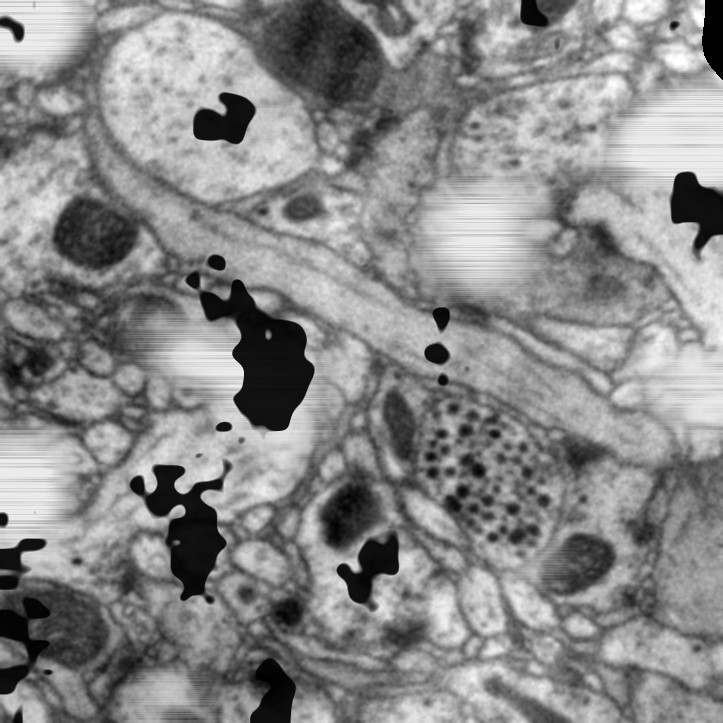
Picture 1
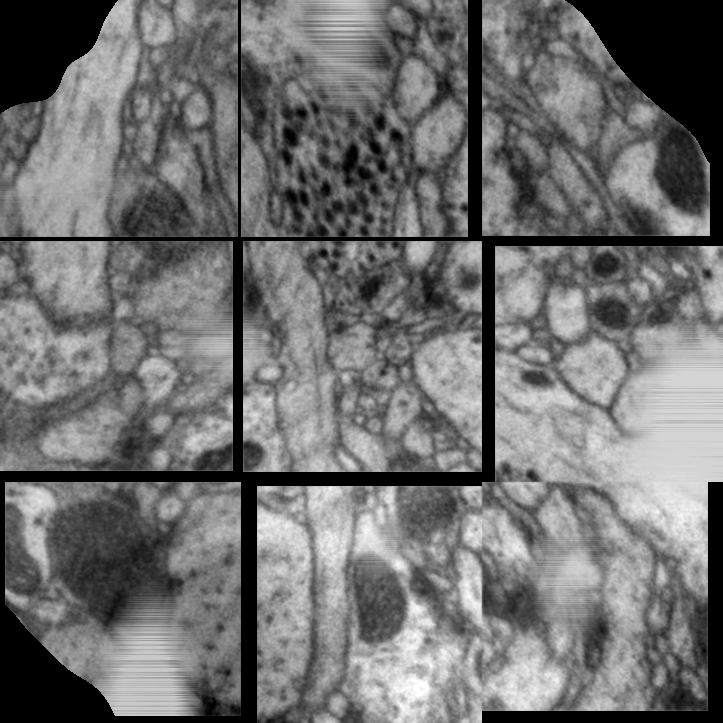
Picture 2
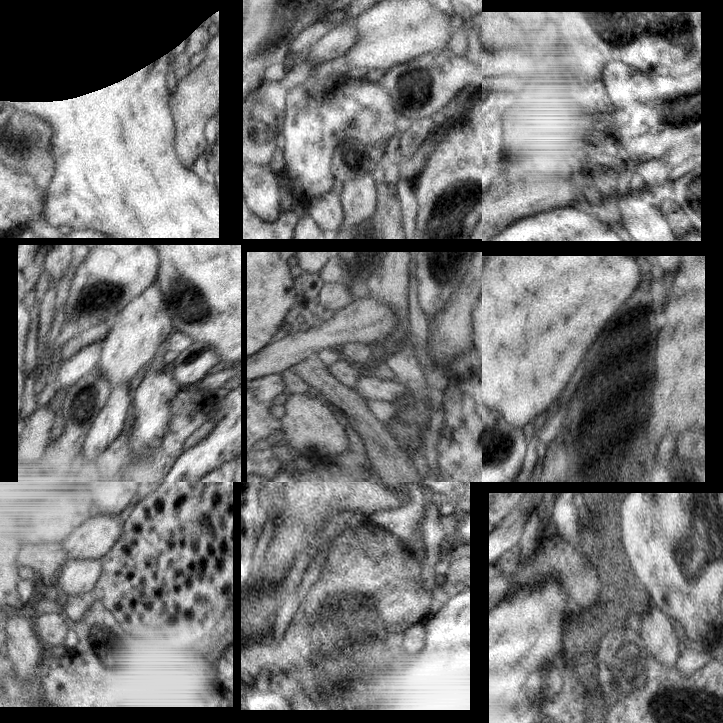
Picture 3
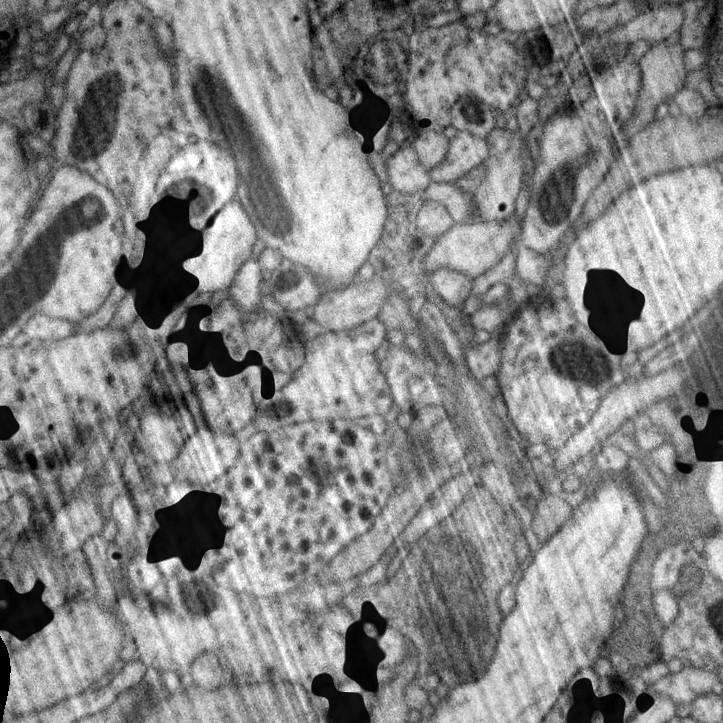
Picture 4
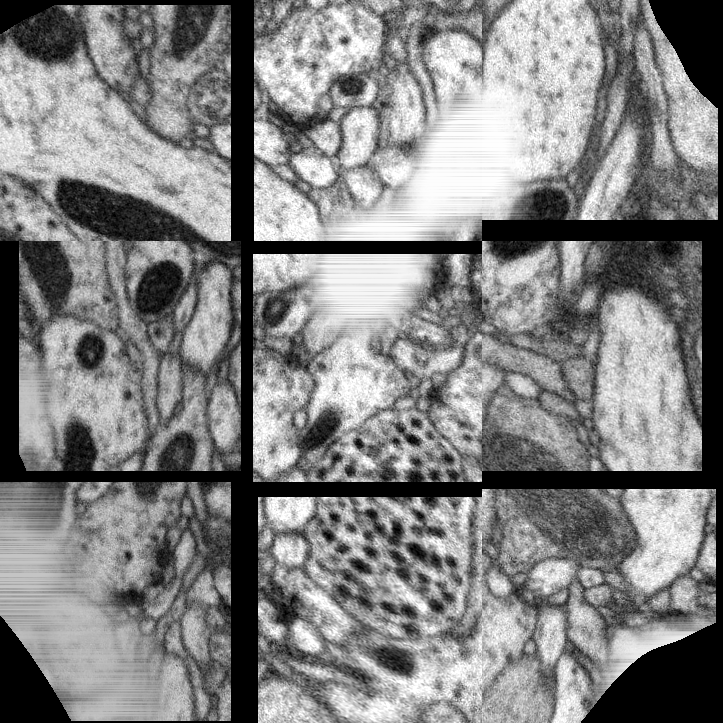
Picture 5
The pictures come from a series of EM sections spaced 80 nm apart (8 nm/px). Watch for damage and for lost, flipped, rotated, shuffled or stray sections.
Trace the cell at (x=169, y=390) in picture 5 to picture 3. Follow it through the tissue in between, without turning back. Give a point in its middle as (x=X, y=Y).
(x=36, y=437)

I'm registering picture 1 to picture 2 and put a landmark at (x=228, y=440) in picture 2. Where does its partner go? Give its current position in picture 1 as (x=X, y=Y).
(x=327, y=211)

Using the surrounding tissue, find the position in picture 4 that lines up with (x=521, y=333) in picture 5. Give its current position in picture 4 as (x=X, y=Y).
(x=532, y=445)

